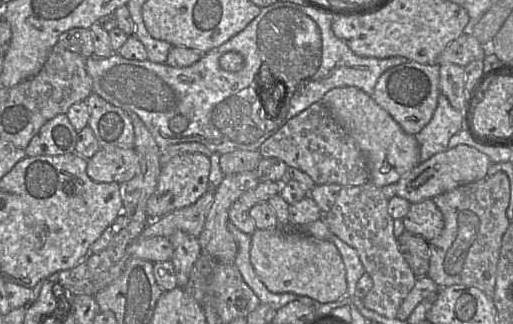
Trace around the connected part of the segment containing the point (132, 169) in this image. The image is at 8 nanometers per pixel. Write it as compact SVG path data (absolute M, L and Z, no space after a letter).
M100 148L87 160L87 175L95 182L125 184L138 171L139 158L134 148Z

